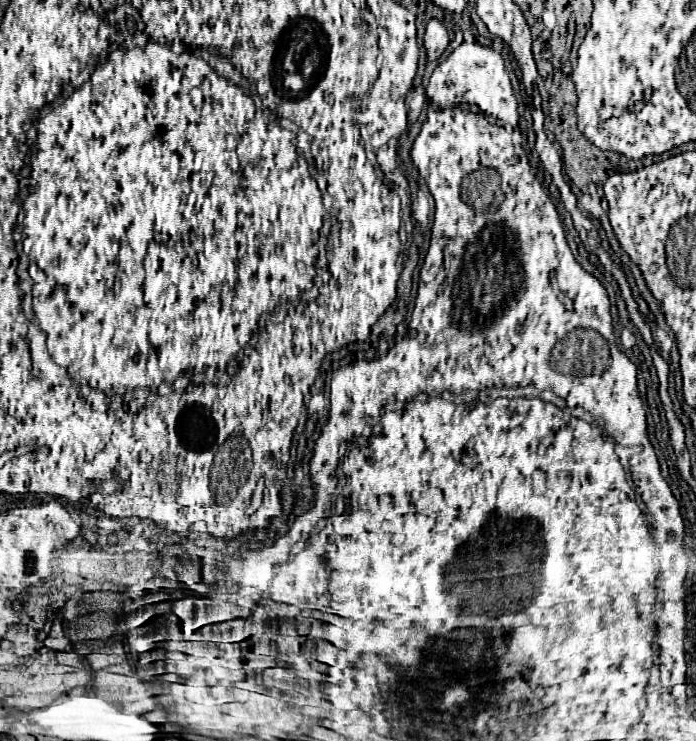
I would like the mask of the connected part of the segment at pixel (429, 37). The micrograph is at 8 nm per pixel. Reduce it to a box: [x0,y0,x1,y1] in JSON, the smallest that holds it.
[423,20,449,60]

